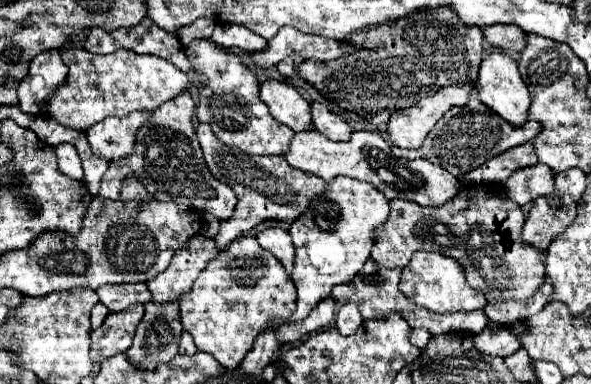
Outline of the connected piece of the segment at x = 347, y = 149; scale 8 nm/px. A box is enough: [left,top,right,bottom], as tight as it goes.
[285,130,463,206]

